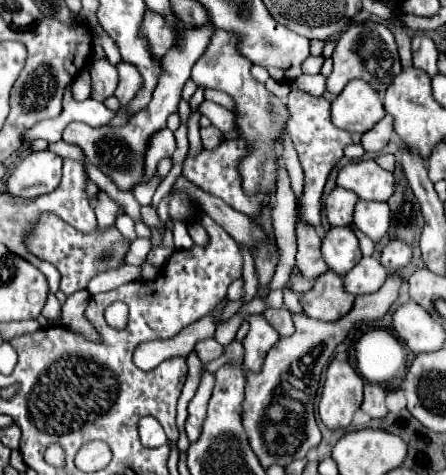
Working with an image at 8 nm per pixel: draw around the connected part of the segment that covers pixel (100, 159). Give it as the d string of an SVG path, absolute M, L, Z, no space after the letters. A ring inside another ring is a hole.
M211 21L205 27L189 27L183 31L183 37L159 61L161 75L157 81L157 93L153 93L151 103L143 111L139 111L125 127L93 129L93 127L87 127L85 123L69 123L63 131L63 141L79 145L83 149L83 153L87 155L87 159L91 159L91 163L95 163L95 167L99 167L107 177L115 179L115 183L119 183L119 187L131 191L131 187L135 183L139 183L143 177L143 151L147 147L149 135L159 131L159 127L165 127L167 117L173 111L177 111L183 85L187 83L187 79L191 75L191 67L205 53L213 31L215 31L215 27Z

